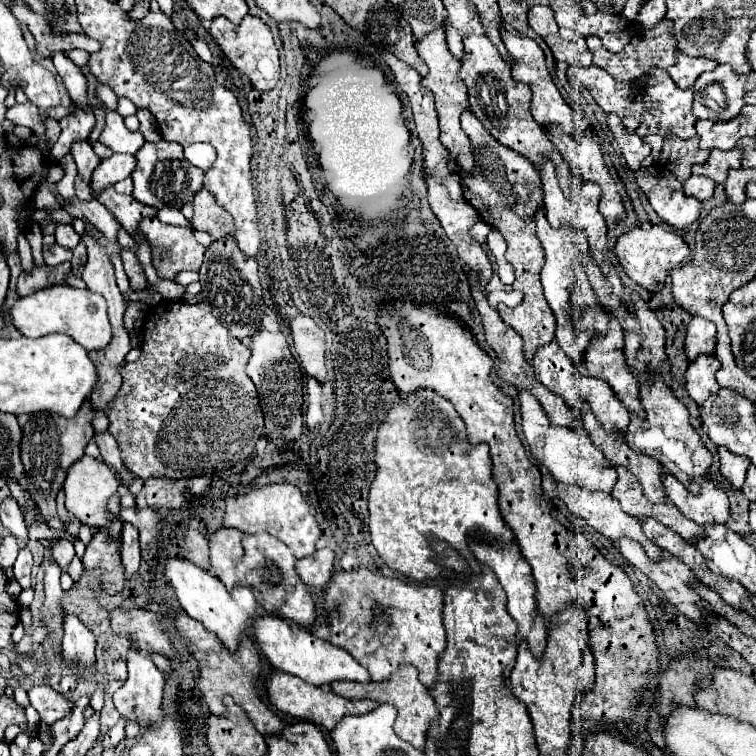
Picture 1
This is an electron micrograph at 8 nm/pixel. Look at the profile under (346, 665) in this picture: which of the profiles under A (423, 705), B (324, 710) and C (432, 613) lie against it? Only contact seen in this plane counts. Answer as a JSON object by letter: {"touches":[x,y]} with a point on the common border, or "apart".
{"A":{"touches":[349,680]},"B":{"touches":[300,678]},"C":{"touches":[352,657]}}

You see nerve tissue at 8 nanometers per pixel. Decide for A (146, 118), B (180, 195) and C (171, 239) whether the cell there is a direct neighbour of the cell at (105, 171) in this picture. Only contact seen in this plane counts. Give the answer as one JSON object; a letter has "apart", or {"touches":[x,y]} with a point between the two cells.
{"A":"apart","B":{"touches":[135,165]},"C":"apart"}

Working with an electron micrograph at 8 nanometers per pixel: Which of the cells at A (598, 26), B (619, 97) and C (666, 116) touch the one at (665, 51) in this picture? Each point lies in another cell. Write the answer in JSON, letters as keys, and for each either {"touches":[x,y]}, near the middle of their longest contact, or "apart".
{"A":{"touches":[623,49]},"B":{"touches":[602,67]},"C":{"touches":[656,67]}}

